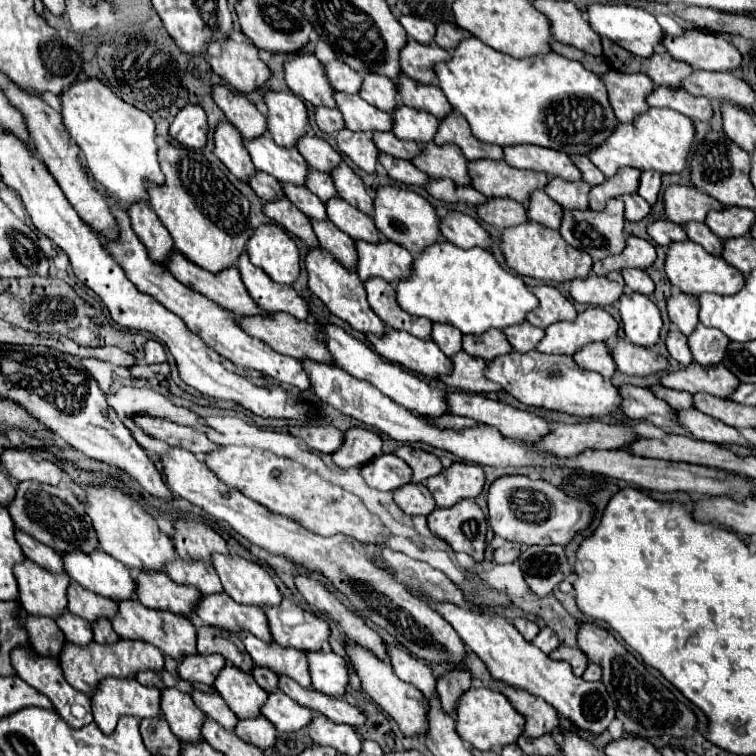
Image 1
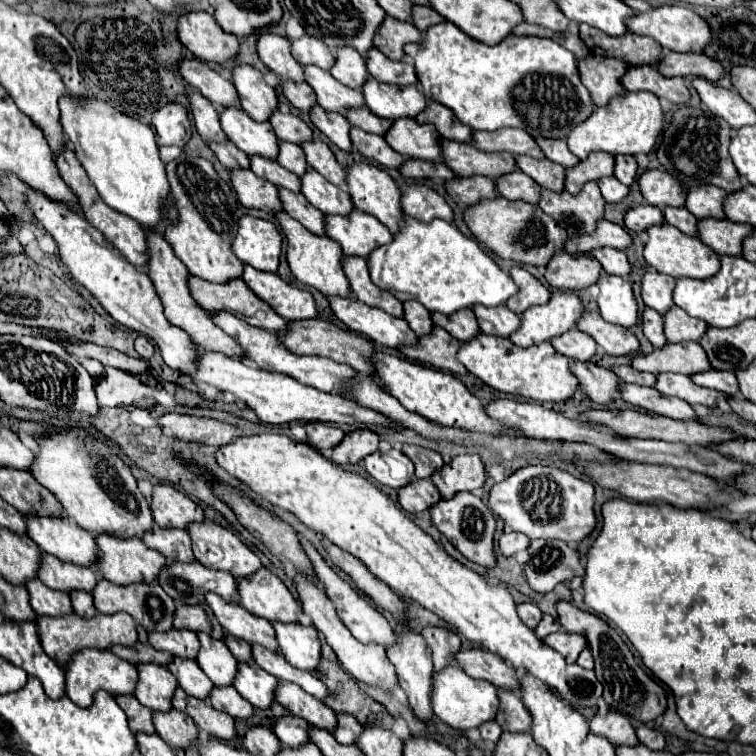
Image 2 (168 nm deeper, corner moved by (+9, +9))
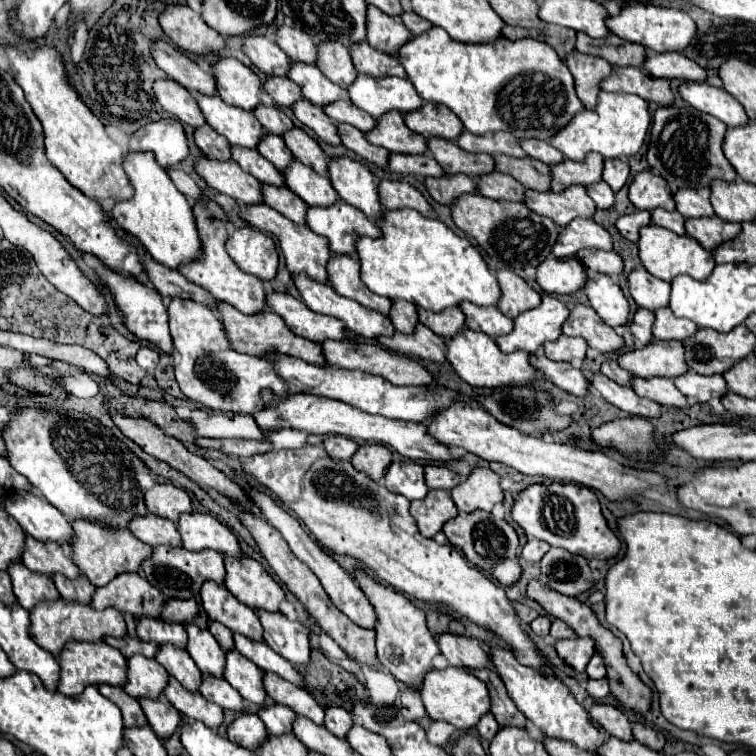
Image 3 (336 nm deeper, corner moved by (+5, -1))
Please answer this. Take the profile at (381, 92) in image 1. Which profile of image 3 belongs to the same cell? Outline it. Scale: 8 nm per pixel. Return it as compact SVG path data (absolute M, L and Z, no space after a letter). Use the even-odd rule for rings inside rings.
M338 42L318 46L318 64L324 76L340 88L350 88L358 76L350 50Z

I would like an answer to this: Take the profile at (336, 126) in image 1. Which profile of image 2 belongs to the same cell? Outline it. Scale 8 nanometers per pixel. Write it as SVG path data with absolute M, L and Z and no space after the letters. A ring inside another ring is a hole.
M284 80L282 82L282 94L290 100L292 106L310 112L310 108L316 104L314 98L314 90L310 90L310 86L306 86L306 82L292 82L292 80Z

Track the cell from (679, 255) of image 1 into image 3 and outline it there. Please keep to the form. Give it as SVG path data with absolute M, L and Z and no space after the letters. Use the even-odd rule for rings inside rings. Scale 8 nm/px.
M646 226L642 228L640 232L640 242L638 242L638 248L640 248L640 260L644 264L644 268L660 278L660 280L666 280L666 282L672 282L678 274L688 274L692 276L694 280L706 280L712 270L716 268L716 262L714 262L714 256L712 252L704 250L694 238L690 236L678 236L670 230L664 230L664 228L658 228L658 226Z

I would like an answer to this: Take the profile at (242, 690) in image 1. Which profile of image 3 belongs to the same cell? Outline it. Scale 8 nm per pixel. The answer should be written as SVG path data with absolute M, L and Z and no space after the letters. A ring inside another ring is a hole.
M186 624L188 630L188 654L196 662L202 674L222 678L226 666L226 652L218 646L208 630L200 630L194 624Z

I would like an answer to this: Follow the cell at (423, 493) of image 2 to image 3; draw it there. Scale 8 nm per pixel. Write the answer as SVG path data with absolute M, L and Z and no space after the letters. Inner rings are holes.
M430 490L424 500L410 502L410 514L416 518L416 526L422 536L432 538L442 530L442 524L458 514L452 498L444 490Z

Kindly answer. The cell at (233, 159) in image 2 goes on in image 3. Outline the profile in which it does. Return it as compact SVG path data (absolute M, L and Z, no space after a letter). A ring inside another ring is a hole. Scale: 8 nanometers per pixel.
M208 124L198 128L194 132L194 138L196 138L196 144L198 148L208 156L208 158L214 158L214 160L232 160L232 152L230 152L230 144L218 136Z

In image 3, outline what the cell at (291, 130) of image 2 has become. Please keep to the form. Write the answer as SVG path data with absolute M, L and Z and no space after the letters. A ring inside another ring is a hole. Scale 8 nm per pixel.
M258 106L254 110L254 116L266 128L266 132L276 134L276 136L282 136L284 132L294 128L294 122L282 110L278 110L274 106Z

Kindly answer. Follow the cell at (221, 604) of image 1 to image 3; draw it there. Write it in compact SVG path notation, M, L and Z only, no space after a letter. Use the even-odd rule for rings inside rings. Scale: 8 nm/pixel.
M154 548L152 558L142 564L142 574L152 586L160 588L168 600L188 600L190 596L200 594L200 588L206 580L224 584L226 568L222 556L214 556L214 552L188 552L186 548Z

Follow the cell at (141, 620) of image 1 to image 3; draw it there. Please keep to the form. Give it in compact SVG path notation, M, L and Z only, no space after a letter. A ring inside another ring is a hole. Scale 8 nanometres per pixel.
M122 574L116 576L110 584L96 588L92 596L92 606L96 610L116 608L120 612L128 612L132 616L152 616L160 620L166 598L158 588L154 588L140 574Z

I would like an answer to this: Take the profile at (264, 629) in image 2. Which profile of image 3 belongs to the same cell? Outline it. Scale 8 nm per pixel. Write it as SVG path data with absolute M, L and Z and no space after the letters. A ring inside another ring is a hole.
M208 582L202 586L202 606L210 620L224 624L234 634L242 634L254 642L264 642L264 630L258 620L258 614L244 604L238 604L226 586Z

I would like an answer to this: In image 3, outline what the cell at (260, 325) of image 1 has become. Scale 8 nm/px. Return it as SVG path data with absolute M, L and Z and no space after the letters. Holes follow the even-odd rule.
M326 340L326 342L320 342L320 346L322 346L324 360L330 366L382 376L384 380L388 380L392 384L412 384L412 386L432 384L430 372L424 366L420 366L420 362L400 356L400 354L394 354L394 352L388 352L388 350L380 348L378 344L358 344L358 342L350 342L350 340Z

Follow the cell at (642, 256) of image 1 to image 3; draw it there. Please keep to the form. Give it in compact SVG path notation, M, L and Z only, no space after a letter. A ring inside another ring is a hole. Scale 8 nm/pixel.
M578 218L560 230L560 238L554 244L552 252L556 258L574 258L582 248L614 250L612 236L594 220Z

